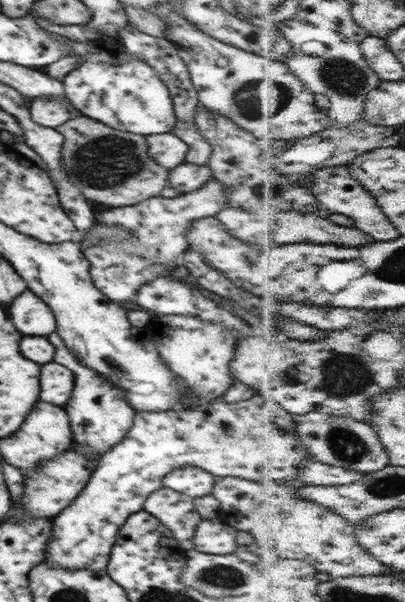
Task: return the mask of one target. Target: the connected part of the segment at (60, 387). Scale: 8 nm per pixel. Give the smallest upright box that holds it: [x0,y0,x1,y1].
[39,363,74,407]

